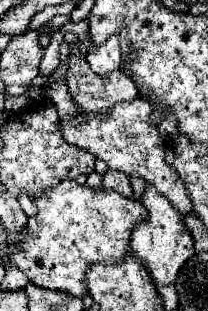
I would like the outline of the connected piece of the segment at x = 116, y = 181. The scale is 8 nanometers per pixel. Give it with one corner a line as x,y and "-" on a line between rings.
107,169
105,175
103,175
103,185
117,191
119,195
125,195
125,197
133,197
133,189
131,189
131,183
127,179
125,173
121,171
115,171
115,169

